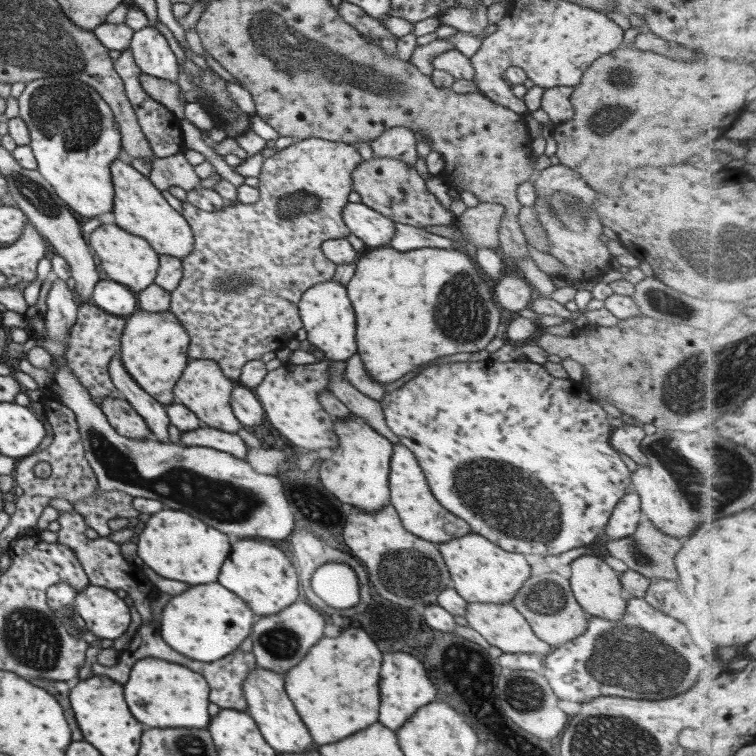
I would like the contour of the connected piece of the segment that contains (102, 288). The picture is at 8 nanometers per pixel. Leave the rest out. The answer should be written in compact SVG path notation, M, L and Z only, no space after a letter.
M109 278L99 279L94 284L89 302L118 317L122 314L130 315L137 308L136 298L132 292Z

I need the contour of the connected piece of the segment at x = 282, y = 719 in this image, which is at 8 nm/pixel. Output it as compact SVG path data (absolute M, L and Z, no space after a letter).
M256 666L248 672L242 684L242 693L246 700L246 713L254 720L263 740L275 753L305 752L313 748L313 742L305 726L301 724L293 704L284 691L282 673Z

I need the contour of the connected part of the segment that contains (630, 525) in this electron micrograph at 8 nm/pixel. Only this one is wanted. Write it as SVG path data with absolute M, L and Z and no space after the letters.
M627 492L615 503L603 530L608 540L627 536L634 531L639 520L639 504L639 497L635 492Z

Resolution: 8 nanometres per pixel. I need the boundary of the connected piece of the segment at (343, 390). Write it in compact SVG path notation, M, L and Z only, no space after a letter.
M329 361L329 392L342 402L351 413L365 420L365 424L371 426L377 433L381 433L391 444L399 444L398 438L387 429L383 418L382 408L378 401L371 400L366 395L358 392L349 381L341 378L345 364L343 361Z

